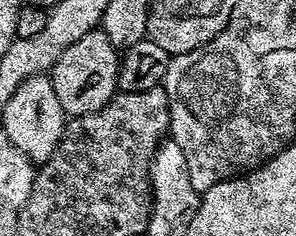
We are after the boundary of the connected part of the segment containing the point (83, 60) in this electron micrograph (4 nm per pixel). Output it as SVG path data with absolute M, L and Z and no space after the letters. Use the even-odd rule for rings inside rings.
M101 31L82 35L82 39L78 39L78 43L66 47L62 59L58 59L58 63L54 63L54 67L50 71L54 91L58 95L58 103L62 103L64 114L69 118L90 115L94 111L98 111L110 98L116 96L120 59L121 54L118 49Z

